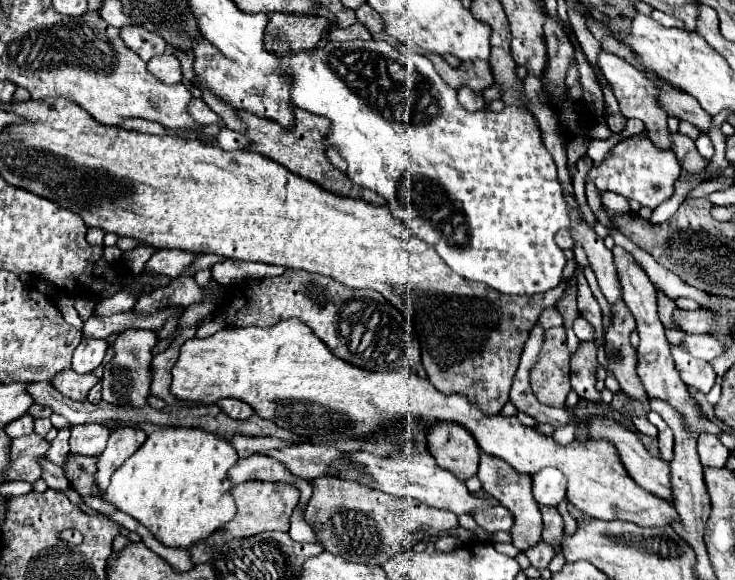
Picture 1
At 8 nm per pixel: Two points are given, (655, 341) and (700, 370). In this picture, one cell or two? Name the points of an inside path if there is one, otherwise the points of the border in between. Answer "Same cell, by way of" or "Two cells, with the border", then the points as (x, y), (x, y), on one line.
Two cells, with the border (671, 345), (671, 354), (676, 369), (678, 370), (678, 373), (680, 374), (682, 381), (686, 383), (686, 385), (691, 390)

